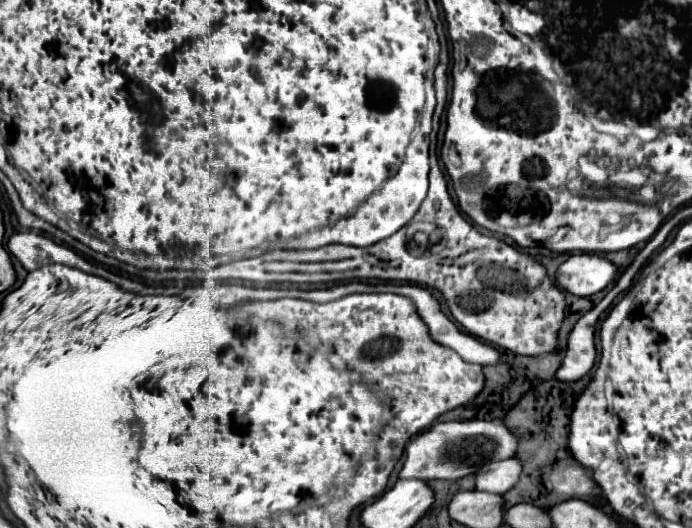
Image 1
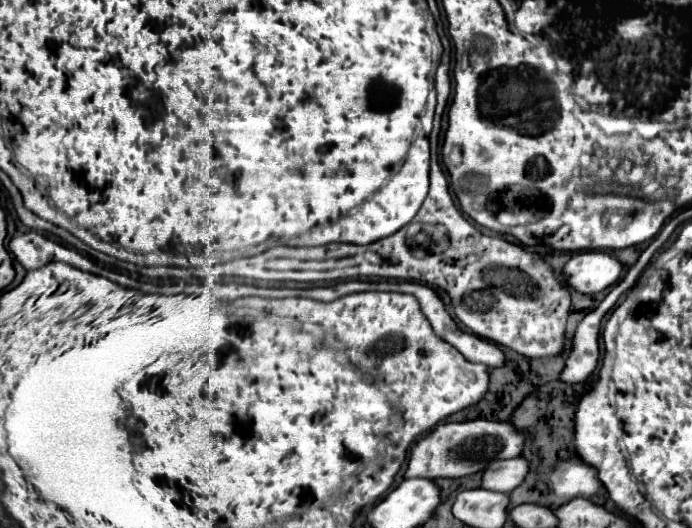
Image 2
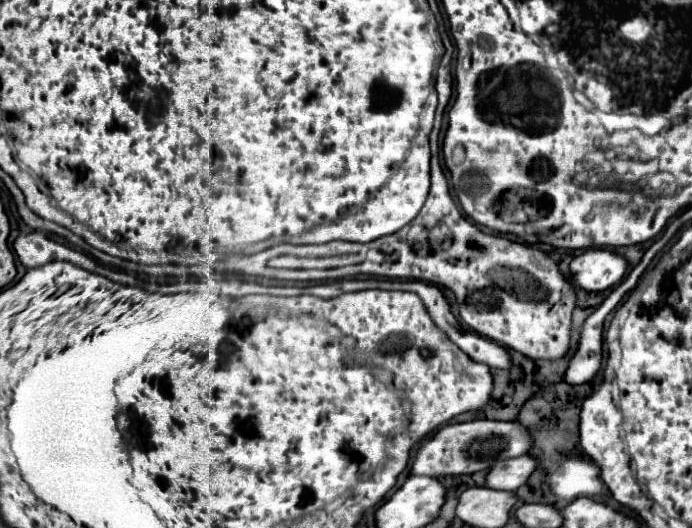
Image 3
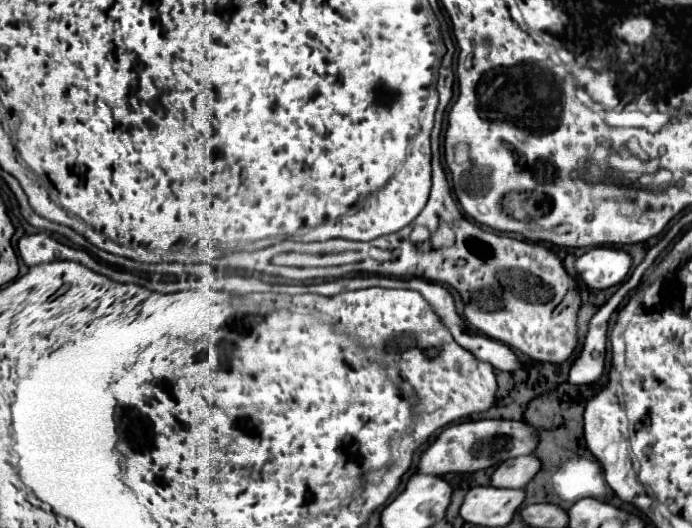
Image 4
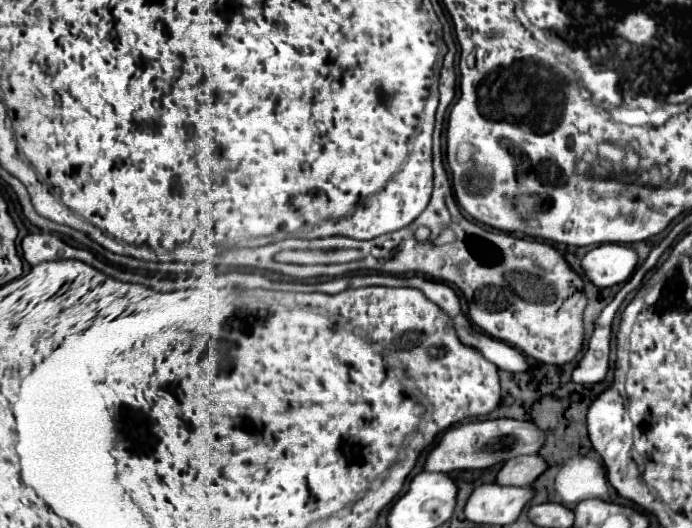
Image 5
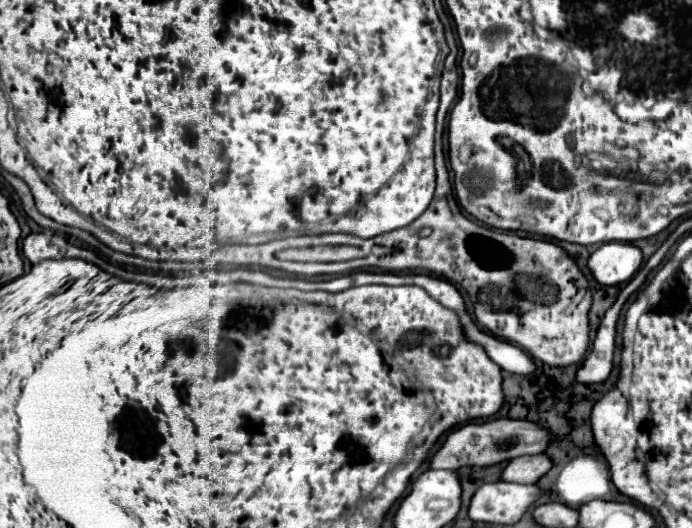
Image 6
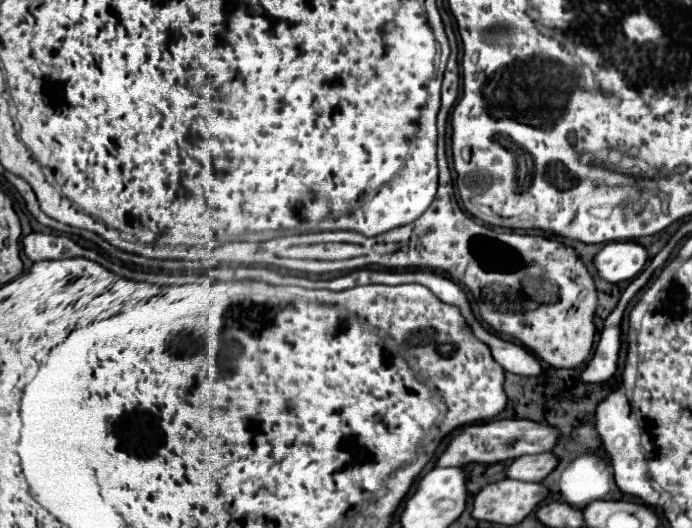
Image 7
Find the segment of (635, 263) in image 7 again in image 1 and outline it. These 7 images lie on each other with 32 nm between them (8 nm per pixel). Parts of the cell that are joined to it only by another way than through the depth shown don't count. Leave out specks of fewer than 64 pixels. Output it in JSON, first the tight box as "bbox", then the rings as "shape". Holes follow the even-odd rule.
{"bbox":[558,254,620,296],"shape":[[[600,254],[570,256],[558,268],[558,286],[576,296],[590,296],[604,290],[620,274],[620,268]]]}

